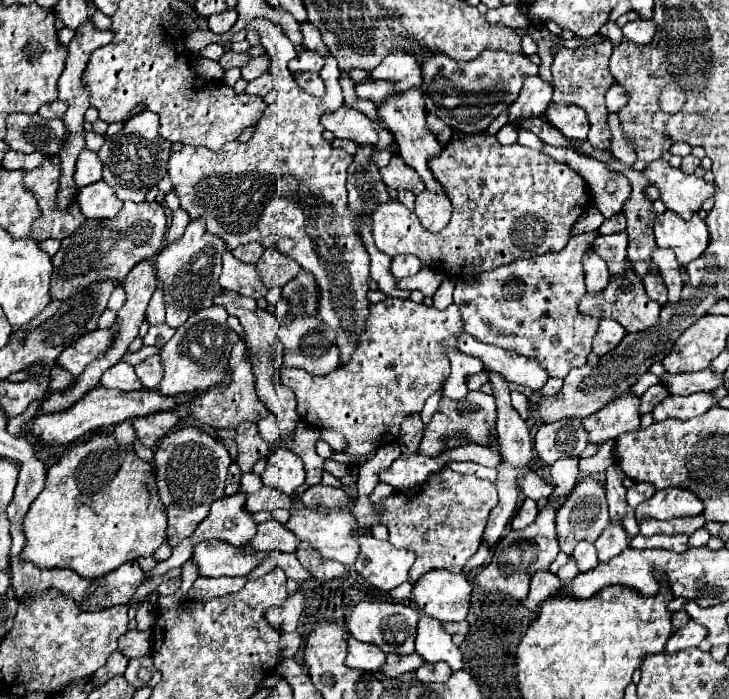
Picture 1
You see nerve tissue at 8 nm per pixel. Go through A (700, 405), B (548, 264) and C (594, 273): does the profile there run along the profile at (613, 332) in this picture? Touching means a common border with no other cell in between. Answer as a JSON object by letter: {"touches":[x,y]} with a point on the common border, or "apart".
{"A":"apart","B":{"touches":[594,335]},"C":"apart"}

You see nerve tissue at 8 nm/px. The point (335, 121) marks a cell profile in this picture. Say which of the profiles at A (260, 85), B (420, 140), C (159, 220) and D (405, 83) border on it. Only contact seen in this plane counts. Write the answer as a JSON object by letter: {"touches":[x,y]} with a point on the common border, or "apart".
{"A":"apart","B":{"touches":[393,138]},"C":"apart","D":"apart"}

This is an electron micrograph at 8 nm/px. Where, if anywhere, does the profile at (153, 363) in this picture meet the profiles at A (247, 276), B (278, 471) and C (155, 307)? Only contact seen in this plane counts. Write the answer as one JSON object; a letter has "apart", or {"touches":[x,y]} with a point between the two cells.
{"A":"apart","B":"apart","C":"apart"}

